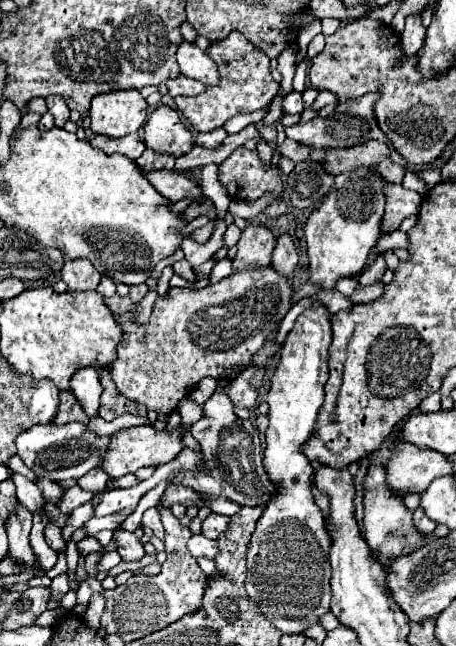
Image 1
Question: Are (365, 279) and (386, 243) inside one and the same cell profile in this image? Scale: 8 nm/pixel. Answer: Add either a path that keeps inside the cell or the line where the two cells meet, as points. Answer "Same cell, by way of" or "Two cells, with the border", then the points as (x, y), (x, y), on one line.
Two cells, with the border (359, 280), (360, 276), (362, 276), (365, 270), (368, 267), (372, 266), (372, 264), (374, 264), (374, 262), (376, 261), (377, 257), (382, 254)

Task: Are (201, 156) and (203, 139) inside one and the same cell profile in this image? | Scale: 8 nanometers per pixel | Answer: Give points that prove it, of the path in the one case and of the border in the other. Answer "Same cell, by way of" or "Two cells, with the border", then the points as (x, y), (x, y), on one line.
Two cells, with the border (196, 145), (203, 146), (204, 148), (216, 149), (229, 136)

